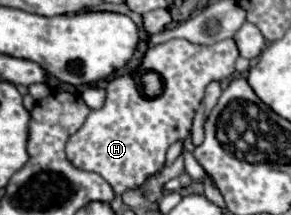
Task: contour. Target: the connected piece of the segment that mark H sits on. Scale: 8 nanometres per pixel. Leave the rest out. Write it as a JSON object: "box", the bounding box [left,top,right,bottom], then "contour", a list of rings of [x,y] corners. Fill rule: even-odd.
{"box":[66,38,240,194],"contour":[[[232,38],[206,48],[190,44],[188,40],[168,40],[150,46],[138,70],[116,76],[106,86],[106,104],[100,110],[92,110],[84,126],[70,136],[66,142],[68,160],[80,170],[100,174],[116,194],[140,186],[164,166],[164,156],[170,144],[188,136],[208,82],[220,82],[232,76],[238,56],[240,52]],[[140,72],[156,72],[162,78],[160,96],[148,98],[142,94],[138,82]]]}

